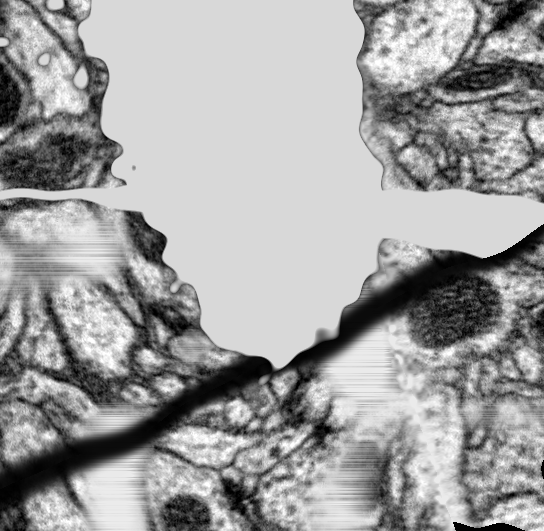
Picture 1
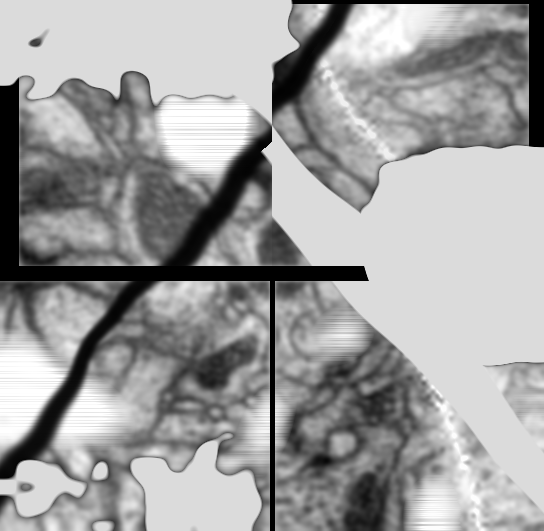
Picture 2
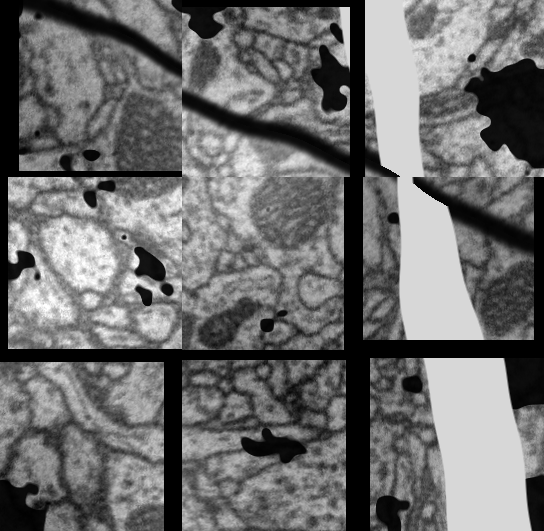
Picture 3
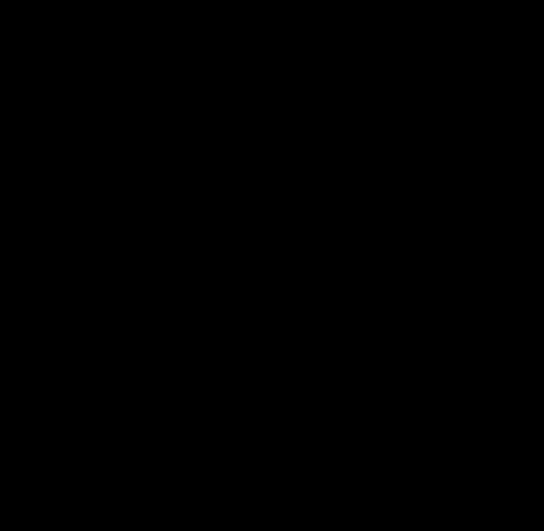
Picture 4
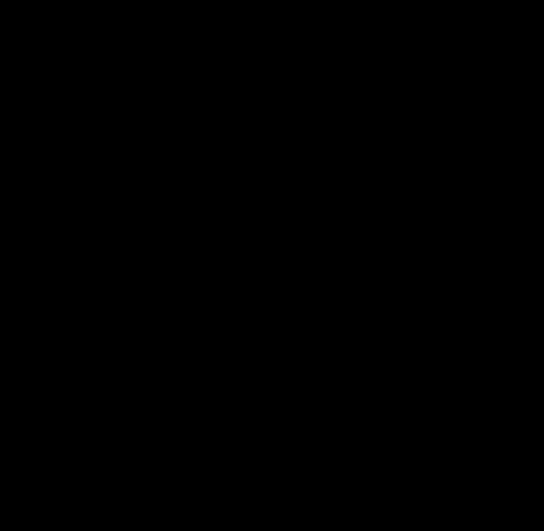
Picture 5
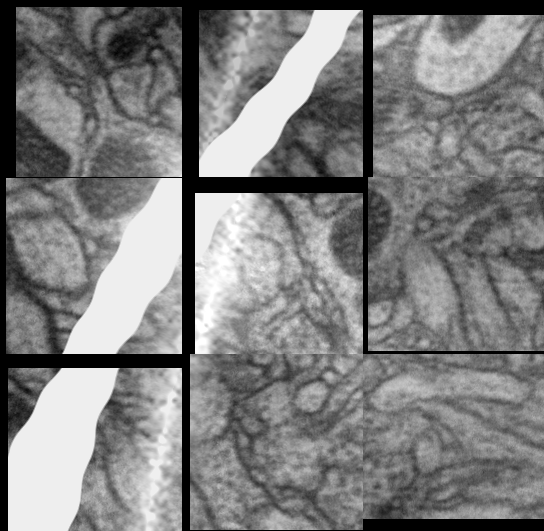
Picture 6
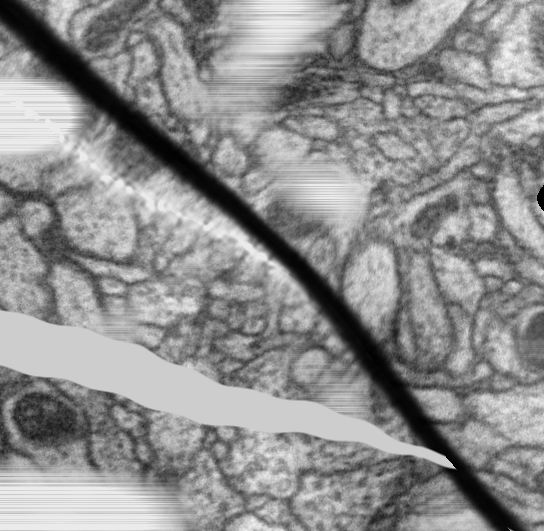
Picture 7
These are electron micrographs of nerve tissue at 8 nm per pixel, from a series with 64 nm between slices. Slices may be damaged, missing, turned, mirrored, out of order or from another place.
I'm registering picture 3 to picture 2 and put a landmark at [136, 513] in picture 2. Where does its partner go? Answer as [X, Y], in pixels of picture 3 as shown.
[127, 499]

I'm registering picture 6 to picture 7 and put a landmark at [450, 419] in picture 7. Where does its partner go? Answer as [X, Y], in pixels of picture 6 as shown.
[510, 399]

